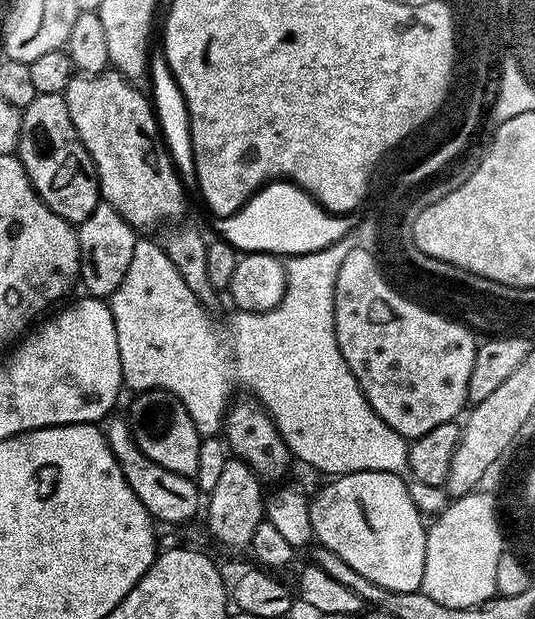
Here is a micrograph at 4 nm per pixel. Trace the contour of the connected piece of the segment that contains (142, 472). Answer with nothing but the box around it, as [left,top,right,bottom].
[106,418,202,523]

